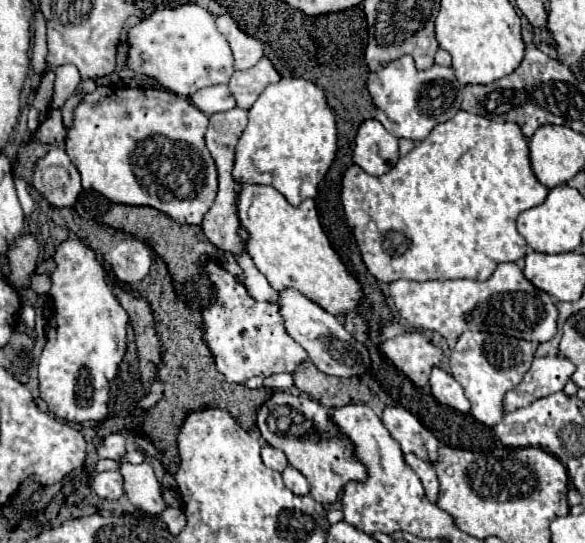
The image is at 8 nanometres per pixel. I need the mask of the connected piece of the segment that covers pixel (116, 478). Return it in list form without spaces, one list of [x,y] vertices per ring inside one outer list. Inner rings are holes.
[[[117,470],[101,472],[93,480],[93,492],[101,500],[117,500],[123,494],[123,478]]]

